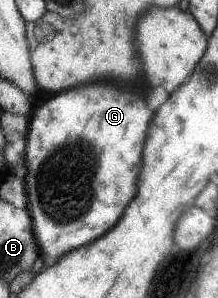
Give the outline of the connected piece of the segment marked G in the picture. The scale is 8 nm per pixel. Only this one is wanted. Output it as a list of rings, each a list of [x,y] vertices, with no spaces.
[[[83,85],[83,87],[75,87],[75,89],[71,87],[69,90],[61,91],[53,97],[49,97],[42,105],[31,111],[22,158],[25,167],[23,180],[25,195],[27,195],[26,211],[31,217],[31,231],[33,231],[35,243],[37,243],[38,253],[46,264],[56,261],[71,249],[77,249],[77,247],[101,237],[103,233],[107,233],[119,221],[119,217],[121,217],[127,204],[133,199],[137,189],[136,181],[141,169],[143,142],[152,114],[153,111],[143,103],[143,99],[139,99],[133,93],[121,93],[121,91],[113,89],[111,85]]]

